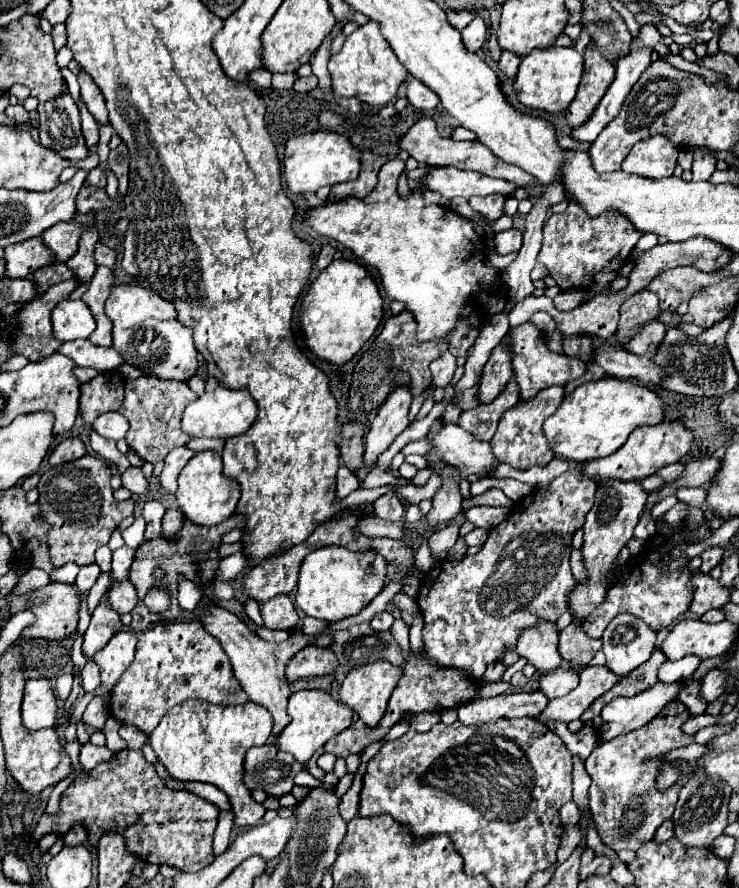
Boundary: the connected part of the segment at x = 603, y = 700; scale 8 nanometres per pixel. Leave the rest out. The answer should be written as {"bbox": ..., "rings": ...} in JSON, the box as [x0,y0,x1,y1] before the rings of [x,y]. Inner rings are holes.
{"bbox":[581,648,667,722],"rings":[[[655,648],[655,652],[651,654],[651,658],[647,662],[643,662],[639,668],[635,668],[635,672],[629,672],[627,676],[623,676],[609,692],[605,692],[601,698],[597,698],[587,710],[585,714],[581,716],[583,722],[589,722],[593,720],[595,716],[601,714],[603,706],[609,704],[613,698],[617,696],[633,696],[633,694],[639,694],[651,686],[655,686],[659,682],[657,678],[657,672],[661,668],[661,664],[665,662],[667,658],[663,656],[663,652],[659,648]]]}

